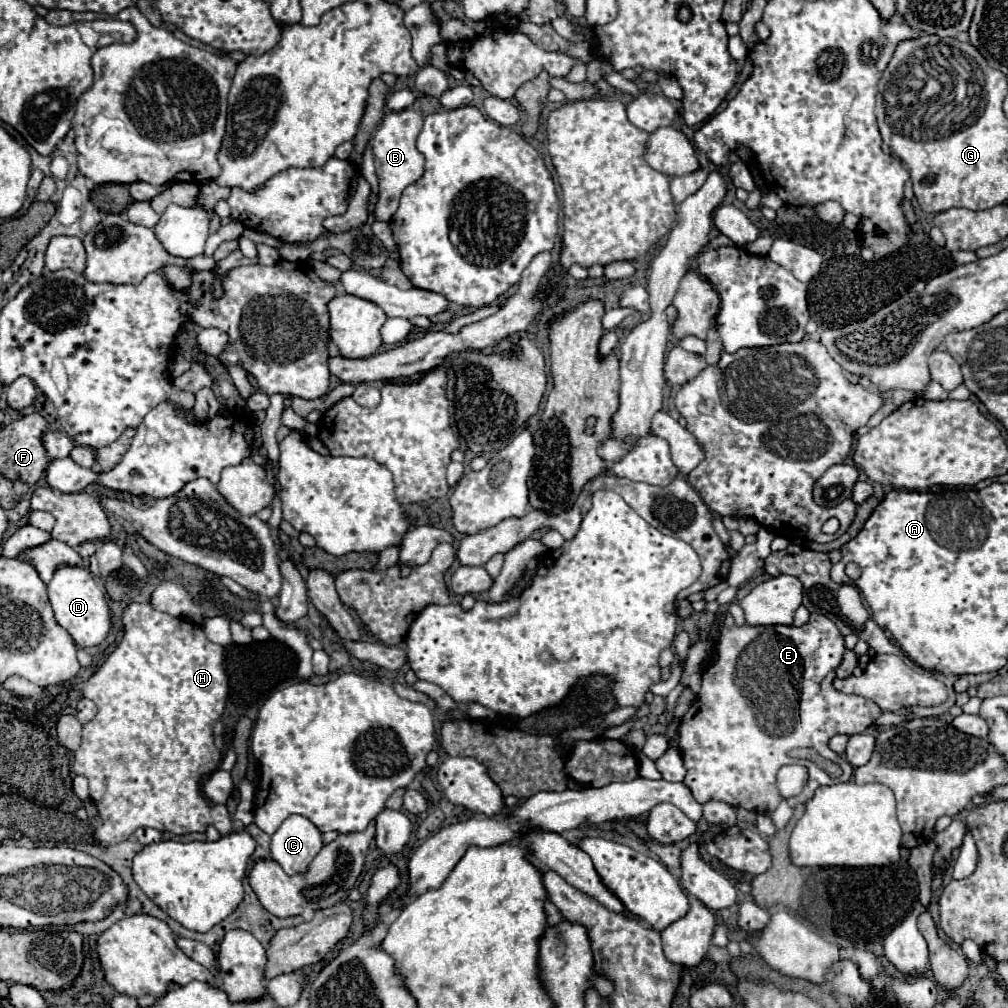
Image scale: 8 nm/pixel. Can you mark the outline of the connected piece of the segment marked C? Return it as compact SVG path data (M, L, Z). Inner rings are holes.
M289 815L271 837L271 857L287 875L305 873L323 847L323 833L303 815Z

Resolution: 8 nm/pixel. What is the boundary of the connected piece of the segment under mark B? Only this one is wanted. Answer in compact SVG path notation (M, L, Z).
M415 109L391 111L389 115L385 115L385 119L381 121L379 129L371 139L375 169L379 175L379 201L375 207L375 219L379 221L389 221L393 217L393 213L399 207L399 197L403 189L415 183L423 175L425 157L417 151L417 145L415 145L417 135L421 133L421 127L423 127L423 115L417 113Z

